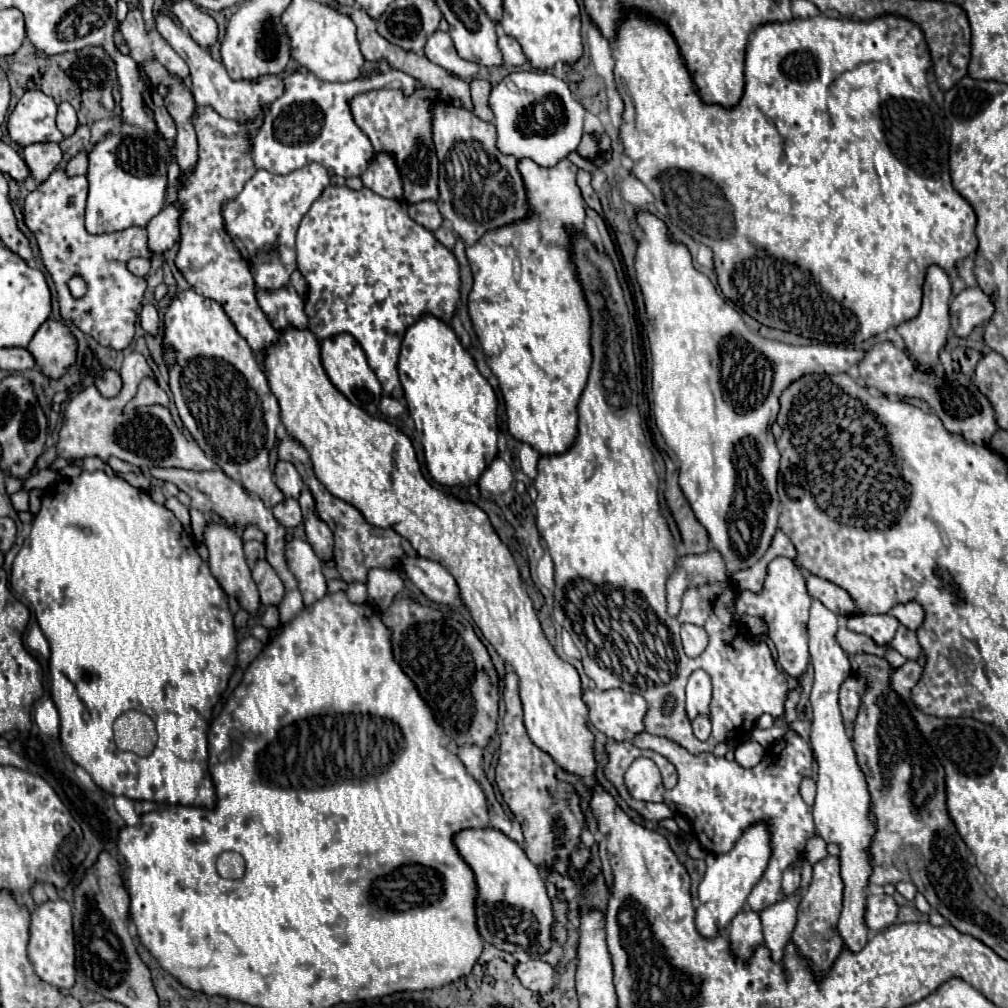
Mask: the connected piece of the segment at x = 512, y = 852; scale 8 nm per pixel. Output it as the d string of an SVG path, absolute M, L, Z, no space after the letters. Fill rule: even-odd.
M493 827L463 829L453 835L453 843L459 855L463 857L463 861L471 867L475 875L475 885L477 885L475 915L477 915L477 931L483 937L483 941L507 953L523 951L529 957L545 953L551 947L551 925L553 925L551 899L547 897L545 881L539 873L539 867L527 859L523 847Z

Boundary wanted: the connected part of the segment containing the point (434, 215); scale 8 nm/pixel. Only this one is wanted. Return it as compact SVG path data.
M421 201L415 205L409 205L409 217L429 231L435 231L443 221L435 201Z

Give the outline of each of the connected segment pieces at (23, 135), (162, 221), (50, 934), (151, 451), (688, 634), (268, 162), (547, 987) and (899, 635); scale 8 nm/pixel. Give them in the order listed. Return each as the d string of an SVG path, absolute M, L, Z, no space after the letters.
M27 91L9 115L9 137L21 147L45 141L59 143L63 135L55 125L55 115L57 105L49 95L43 91Z
M175 201L165 205L165 209L151 219L151 223L147 225L147 245L153 255L161 257L177 243L181 213L183 213L183 205Z
M45 901L35 907L31 913L31 925L29 925L29 945L27 953L35 967L35 973L49 985L55 985L59 989L71 989L75 983L75 939L73 939L73 919L71 919L71 907L67 901Z
M133 351L125 357L121 367L123 387L117 397L105 399L101 397L94 385L85 387L83 391L75 393L67 405L63 415L63 425L59 429L57 441L57 455L63 459L77 459L77 457L99 457L107 463L109 457L117 457L131 465L145 469L151 467L181 467L191 471L207 471L213 469L213 461L205 457L201 447L195 441L187 441L185 435L175 425L169 409L153 405L153 407L137 407L127 411L129 399L137 393L137 385L145 375L153 375L147 359Z
M685 623L685 625L681 627L681 641L683 641L685 655L687 655L687 657L697 657L697 655L703 653L709 637L707 637L707 631L705 631L703 627Z
M385 59L377 63L371 75L361 73L361 77L345 83L319 81L313 73L299 71L287 75L283 79L285 93L269 107L265 121L253 139L251 157L255 167L275 175L287 175L315 161L321 163L331 175L335 173L341 177L359 177L369 167L375 151L369 137L355 125L349 101L359 93L383 89L397 79L403 83L407 95L415 89L415 81L397 69L391 71Z
M529 959L525 963L515 965L515 977L531 991L551 991L555 985L555 969L541 961L541 959Z
M899 625L897 633L895 633L893 641L891 641L891 647L895 651L899 651L905 659L911 659L911 661L917 661L917 657L921 655L921 647L919 647L915 631L909 631L903 625Z

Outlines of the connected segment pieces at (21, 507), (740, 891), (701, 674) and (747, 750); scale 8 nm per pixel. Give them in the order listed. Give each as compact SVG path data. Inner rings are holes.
M20 490L15 494L10 496L13 508L17 512L28 511L29 510L29 491Z
M765 823L751 825L729 853L707 857L707 871L697 887L699 905L695 911L695 925L701 937L717 937L725 927L731 925L731 919L741 911L753 885L761 879L769 857L771 857L771 847L769 847L769 831Z
M703 669L691 673L687 683L687 715L695 719L699 713L709 715L709 701L711 701L711 679Z
M753 741L741 743L735 749L735 761L741 767L753 767L753 765L757 765L763 759L763 755L765 755L765 749L759 743L753 743Z

